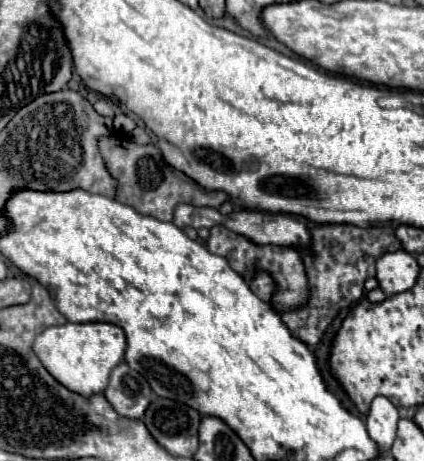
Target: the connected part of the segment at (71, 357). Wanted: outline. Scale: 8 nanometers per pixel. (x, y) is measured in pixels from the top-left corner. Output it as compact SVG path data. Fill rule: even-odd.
M65 323L45 329L35 339L33 351L43 367L69 391L91 397L105 391L111 369L123 359L125 333L121 327L111 323Z

